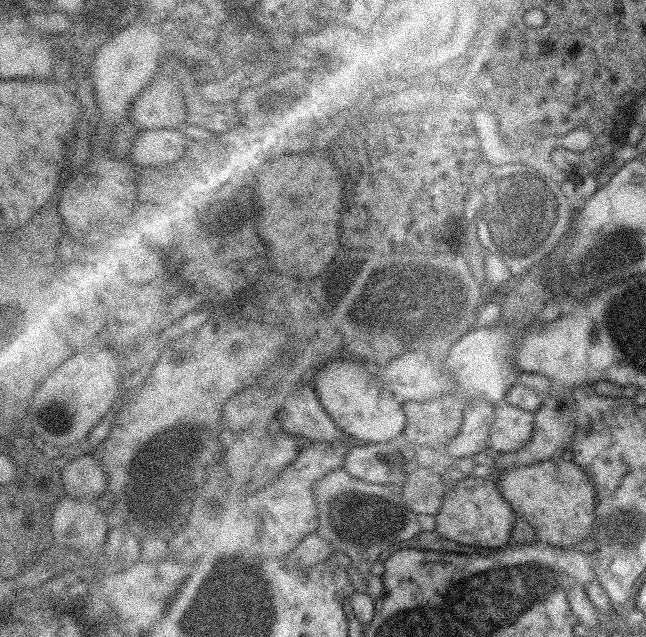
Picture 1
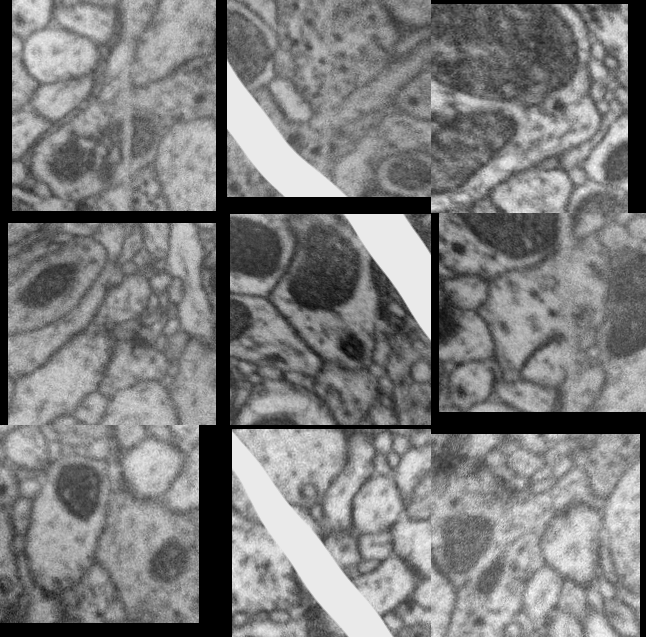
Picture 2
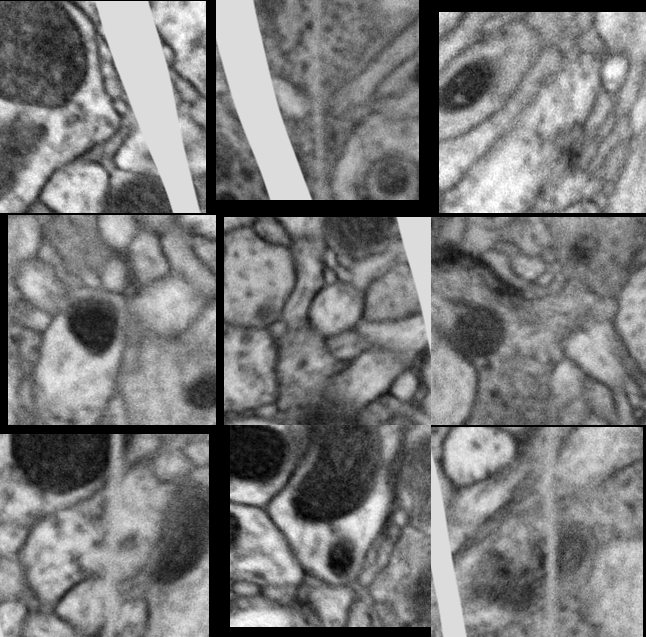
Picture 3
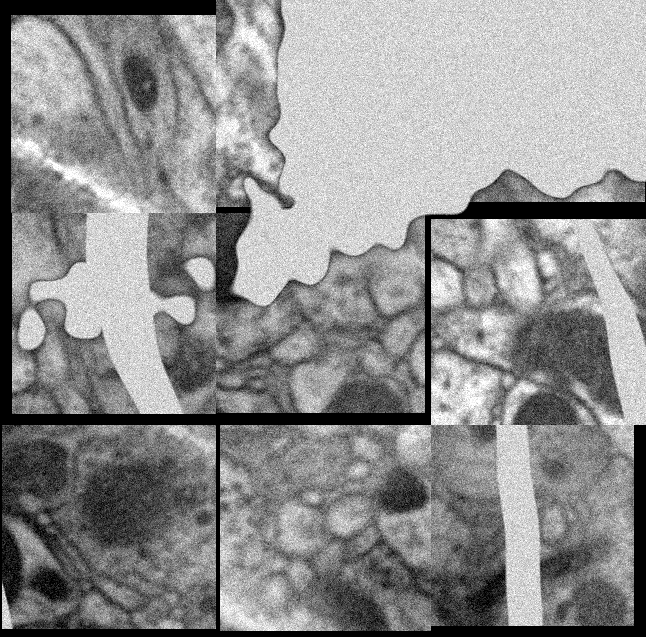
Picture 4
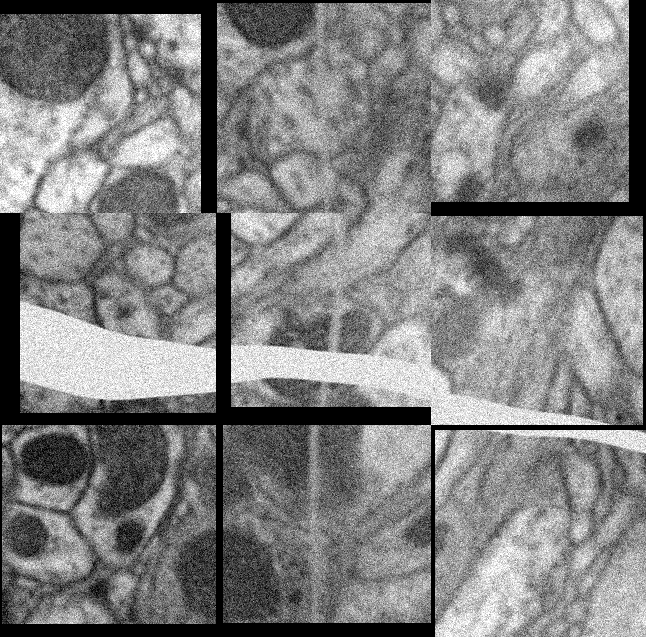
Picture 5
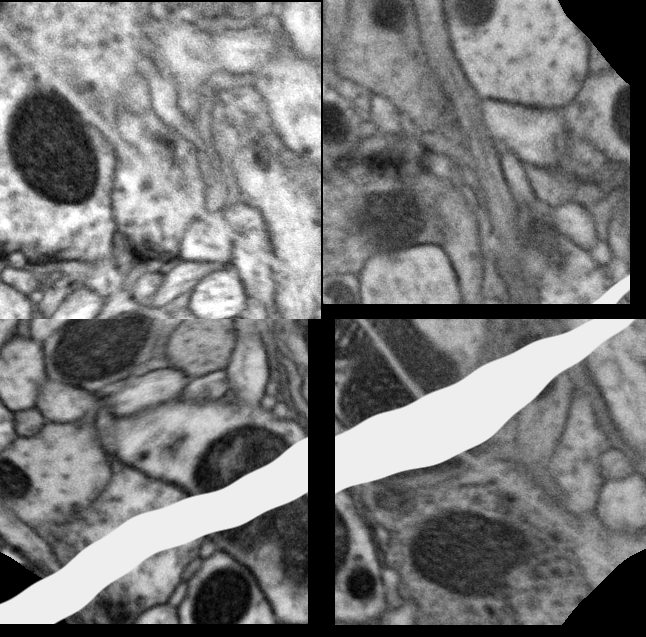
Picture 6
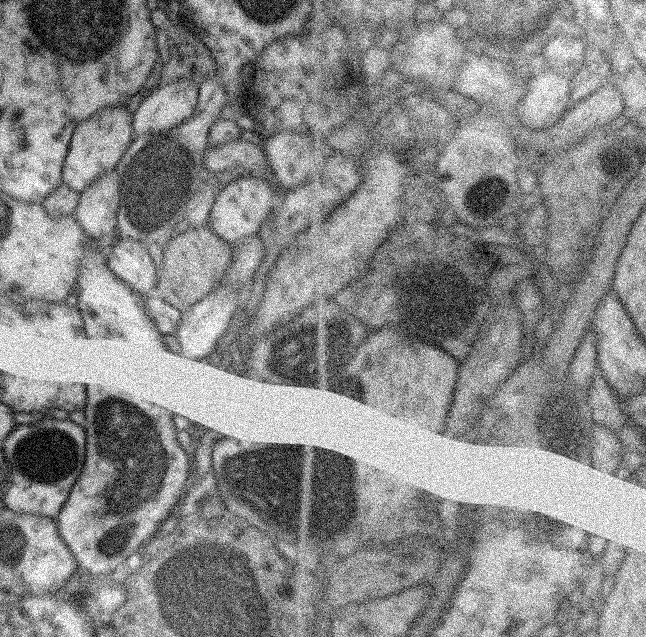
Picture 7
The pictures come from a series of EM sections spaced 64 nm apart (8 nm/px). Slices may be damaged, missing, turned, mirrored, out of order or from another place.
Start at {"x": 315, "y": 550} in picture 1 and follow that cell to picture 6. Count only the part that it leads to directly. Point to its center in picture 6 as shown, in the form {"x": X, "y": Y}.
{"x": 97, "y": 343}

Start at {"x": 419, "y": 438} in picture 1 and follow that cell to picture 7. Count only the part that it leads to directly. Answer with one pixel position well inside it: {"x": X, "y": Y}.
{"x": 192, "y": 264}

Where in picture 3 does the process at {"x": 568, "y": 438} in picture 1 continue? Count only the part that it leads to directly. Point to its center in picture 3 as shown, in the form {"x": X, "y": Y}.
{"x": 311, "y": 267}

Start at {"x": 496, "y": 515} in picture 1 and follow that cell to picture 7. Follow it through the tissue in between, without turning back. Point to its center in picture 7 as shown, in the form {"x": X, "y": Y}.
{"x": 99, "y": 143}

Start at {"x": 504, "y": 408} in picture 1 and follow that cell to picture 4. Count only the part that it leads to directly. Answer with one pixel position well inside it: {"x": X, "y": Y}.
{"x": 441, "y": 285}

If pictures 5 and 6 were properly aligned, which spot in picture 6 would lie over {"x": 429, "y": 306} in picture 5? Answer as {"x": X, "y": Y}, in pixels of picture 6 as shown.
{"x": 373, "y": 239}

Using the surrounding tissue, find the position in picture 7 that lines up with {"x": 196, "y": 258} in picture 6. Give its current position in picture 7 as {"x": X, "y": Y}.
{"x": 270, "y": 156}

